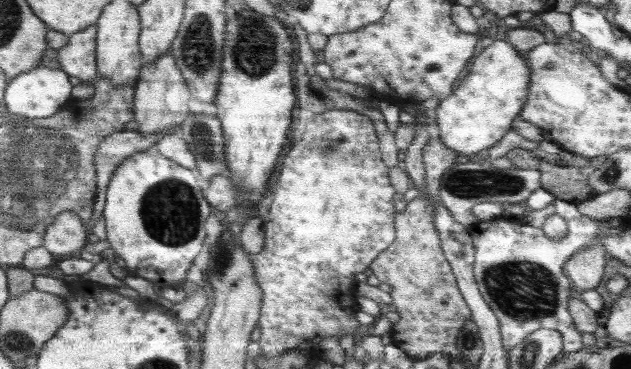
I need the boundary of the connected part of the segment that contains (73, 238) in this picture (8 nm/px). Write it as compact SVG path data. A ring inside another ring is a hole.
M62 212L47 228L42 247L53 256L68 257L85 245L85 229L74 212Z

